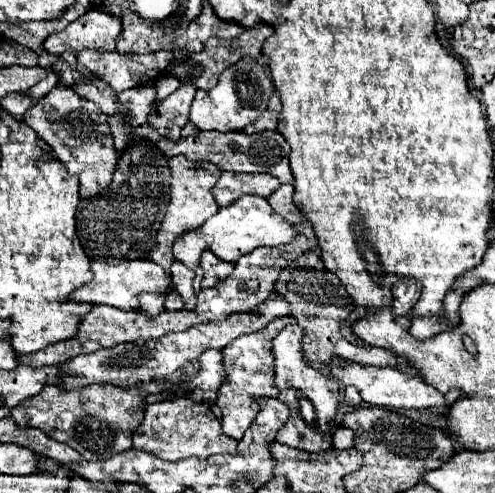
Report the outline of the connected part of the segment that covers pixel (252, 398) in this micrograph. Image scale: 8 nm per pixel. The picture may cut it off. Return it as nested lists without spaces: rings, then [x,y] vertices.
[[[282,317],[272,321],[266,329],[250,333],[250,335],[240,335],[232,343],[226,345],[224,349],[224,367],[228,373],[228,383],[226,387],[220,387],[218,391],[218,407],[222,409],[222,431],[240,441],[244,437],[244,431],[252,425],[256,419],[256,413],[260,411],[258,399],[260,397],[278,397],[278,389],[274,383],[274,357],[272,357],[272,337],[278,335],[286,325],[294,325],[294,317]]]

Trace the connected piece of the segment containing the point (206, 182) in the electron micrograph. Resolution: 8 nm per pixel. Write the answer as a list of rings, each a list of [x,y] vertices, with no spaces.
[[[184,155],[170,159],[170,171],[172,171],[172,187],[170,187],[172,199],[170,199],[164,223],[158,231],[158,245],[148,253],[148,257],[152,257],[166,271],[170,270],[173,263],[172,243],[182,233],[196,231],[200,225],[204,225],[204,221],[208,217],[212,217],[218,211],[218,205],[212,197],[212,187],[216,185],[216,181],[220,179],[220,173],[222,173],[220,167],[212,165],[210,161],[190,161]]]

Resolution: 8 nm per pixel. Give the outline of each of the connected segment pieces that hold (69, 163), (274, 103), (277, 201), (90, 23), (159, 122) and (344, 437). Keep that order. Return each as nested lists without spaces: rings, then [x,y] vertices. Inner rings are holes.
[[[56,85],[46,95],[46,103],[36,103],[28,115],[24,115],[24,123],[28,123],[28,127],[32,127],[38,137],[50,145],[68,171],[78,173],[82,197],[92,197],[110,185],[112,173],[118,167],[118,153],[114,149],[106,115],[100,113],[98,105],[84,101],[74,93],[74,89]]]
[[[274,91],[272,99],[270,99],[270,103],[268,103],[268,109],[266,109],[252,125],[246,125],[246,127],[244,127],[244,133],[260,133],[260,131],[266,131],[266,129],[276,129],[280,109],[282,109],[282,103],[280,103],[280,99],[278,99],[278,93]]]
[[[280,185],[280,189],[276,189],[276,191],[268,197],[268,203],[272,205],[274,213],[282,215],[286,221],[290,221],[290,223],[304,223],[302,213],[300,213],[300,211],[296,209],[296,205],[292,203],[292,195],[294,195],[292,185]]]
[[[90,9],[78,21],[70,23],[64,31],[56,31],[46,37],[44,49],[60,55],[64,51],[80,53],[82,49],[114,51],[116,37],[120,35],[120,19],[100,9]]]
[[[182,83],[176,93],[156,103],[154,111],[148,117],[150,127],[156,129],[166,139],[179,140],[182,127],[188,123],[188,111],[190,111],[194,93],[196,89],[190,83]]]
[[[338,427],[334,435],[334,447],[336,449],[352,449],[354,447],[354,431],[348,427]]]

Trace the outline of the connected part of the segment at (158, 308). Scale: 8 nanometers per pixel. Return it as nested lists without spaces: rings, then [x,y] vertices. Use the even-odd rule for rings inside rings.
[[[144,293],[140,295],[140,307],[138,307],[140,313],[146,313],[150,317],[158,315],[164,311],[164,297],[160,295],[154,295],[154,293]]]

